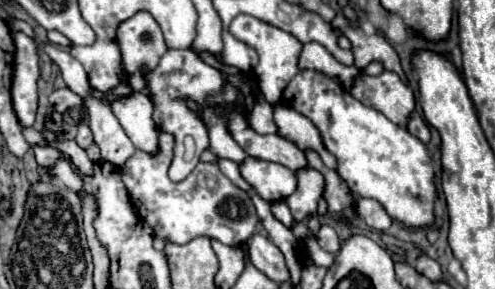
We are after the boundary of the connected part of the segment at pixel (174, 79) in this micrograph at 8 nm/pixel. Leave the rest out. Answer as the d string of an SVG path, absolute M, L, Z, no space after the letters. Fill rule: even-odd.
M167 49L167 53L161 57L159 65L155 71L145 73L149 81L149 91L151 91L151 101L155 103L155 123L159 129L175 135L175 157L169 167L169 177L173 181L183 181L199 163L199 155L203 149L209 147L209 137L203 121L185 105L183 97L191 97L197 103L219 103L219 105L229 105L235 103L237 91L229 85L225 85L223 73L205 61L201 61L199 55L195 55L191 49ZM185 139L191 139L195 145L195 153L185 153Z

